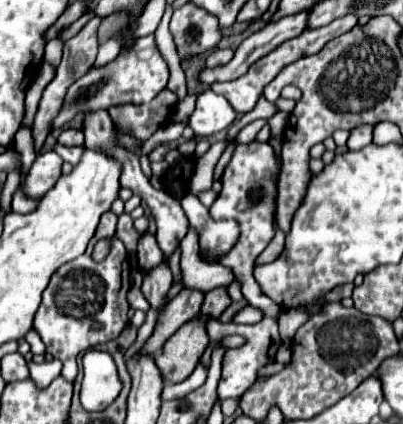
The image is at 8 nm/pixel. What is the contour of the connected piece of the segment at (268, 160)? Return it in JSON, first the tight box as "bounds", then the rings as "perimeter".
{"bounds":[209,140,281,318],"perimeter":[[[253,140],[249,144],[237,144],[231,164],[227,164],[227,168],[221,176],[223,190],[219,192],[217,200],[209,208],[209,214],[213,216],[213,220],[233,218],[241,226],[237,246],[233,246],[225,256],[219,256],[217,262],[233,268],[233,274],[241,280],[245,300],[251,306],[261,308],[265,312],[265,316],[273,316],[273,318],[279,316],[281,308],[277,308],[277,304],[273,304],[273,300],[269,300],[261,292],[259,284],[253,278],[253,266],[255,266],[253,262],[275,236],[273,222],[275,222],[275,206],[277,206],[277,176],[279,176],[279,158],[275,156],[275,150],[269,142]]]}

